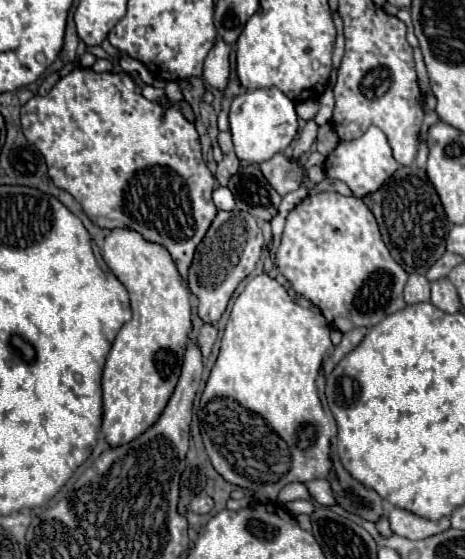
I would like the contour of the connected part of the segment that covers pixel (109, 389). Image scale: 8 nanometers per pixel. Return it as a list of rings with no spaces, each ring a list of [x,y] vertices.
[[[113,229],[105,237],[103,261],[127,287],[133,317],[113,341],[103,369],[103,433],[111,447],[123,445],[149,429],[167,405],[183,363],[191,331],[191,293],[179,275],[169,251],[147,243],[143,235]]]

